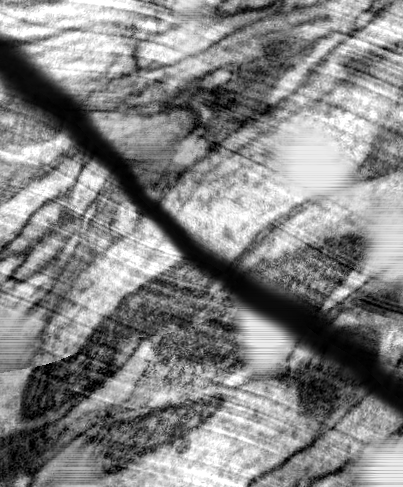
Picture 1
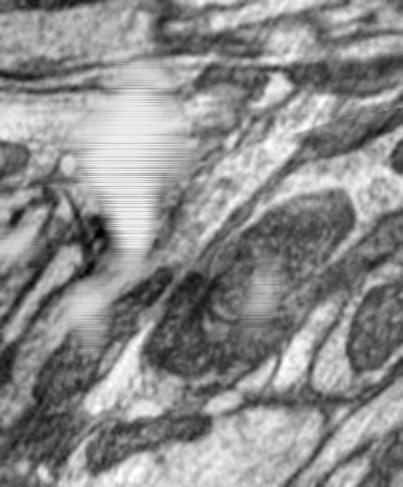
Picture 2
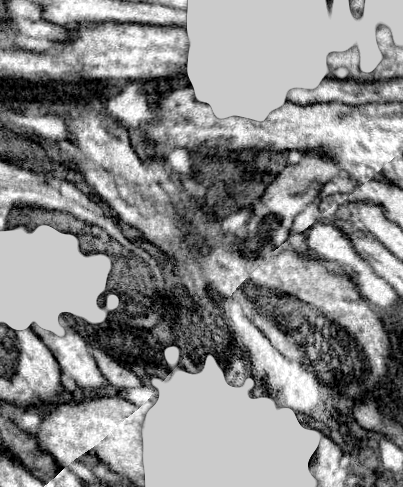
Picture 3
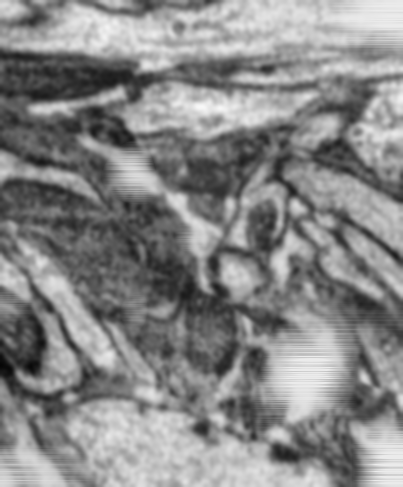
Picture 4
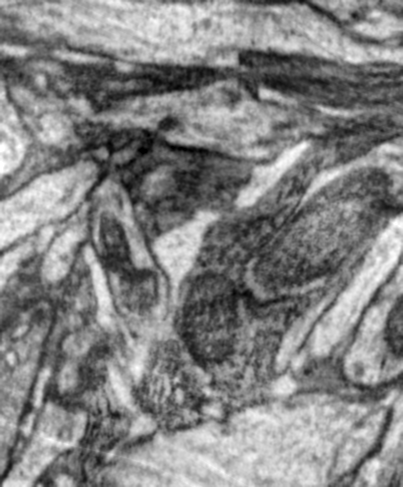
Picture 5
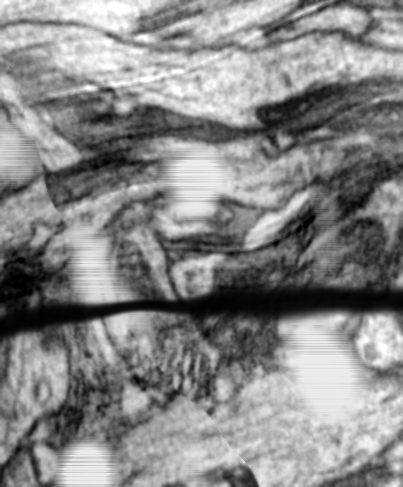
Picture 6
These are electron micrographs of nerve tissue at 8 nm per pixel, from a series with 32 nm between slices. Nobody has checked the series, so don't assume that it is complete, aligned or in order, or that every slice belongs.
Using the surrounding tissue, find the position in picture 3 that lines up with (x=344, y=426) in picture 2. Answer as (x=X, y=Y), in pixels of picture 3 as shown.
(x=29, y=439)

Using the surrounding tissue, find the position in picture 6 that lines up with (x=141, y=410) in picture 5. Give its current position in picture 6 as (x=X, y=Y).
(x=131, y=378)

